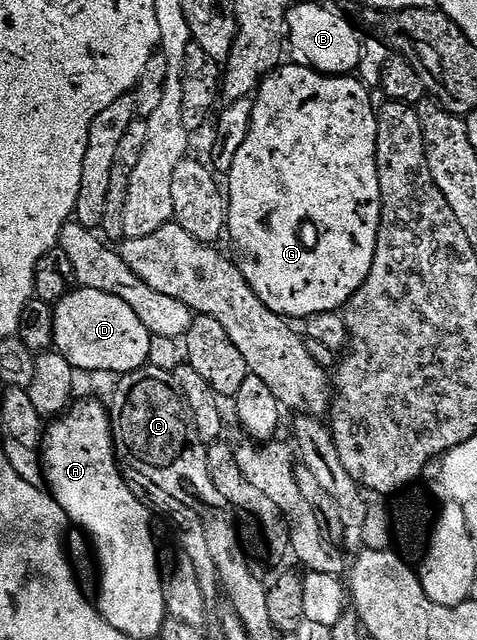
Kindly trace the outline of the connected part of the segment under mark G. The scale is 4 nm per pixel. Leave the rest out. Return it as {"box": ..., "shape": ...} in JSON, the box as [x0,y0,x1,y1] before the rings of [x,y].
{"box":[226,63,380,319],"shape":[[[284,63],[273,69],[259,82],[251,98],[252,120],[249,123],[249,133],[242,145],[238,147],[237,154],[234,155],[232,170],[226,176],[228,207],[226,237],[232,240],[232,245],[236,248],[234,264],[240,269],[240,274],[244,276],[246,283],[252,285],[253,291],[260,295],[269,309],[277,311],[300,309],[301,318],[304,319],[316,313],[335,313],[347,305],[348,300],[355,295],[358,287],[362,287],[362,283],[370,275],[380,226],[380,184],[376,170],[376,115],[374,104],[372,105],[371,99],[368,98],[363,83],[355,81],[354,78],[355,76],[352,75],[316,73],[301,65]]]}

